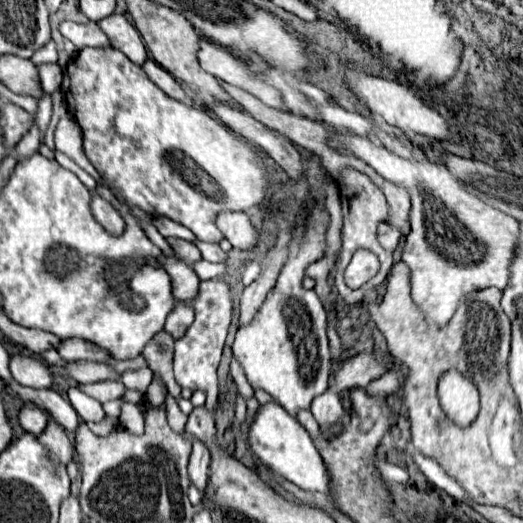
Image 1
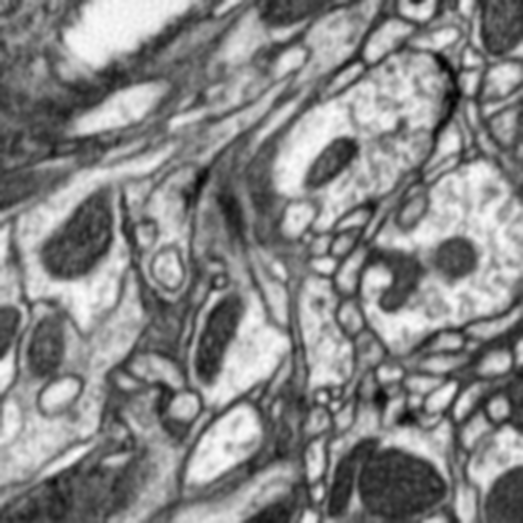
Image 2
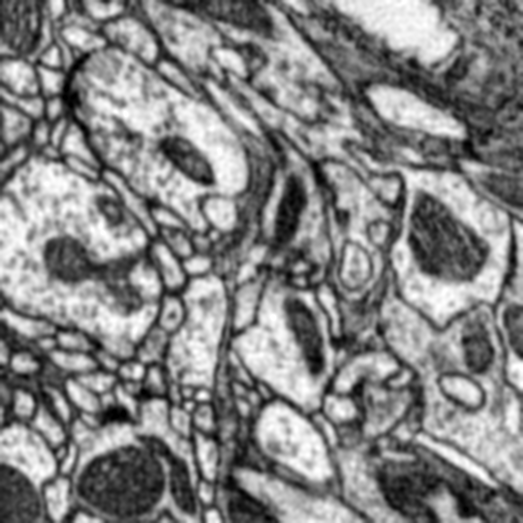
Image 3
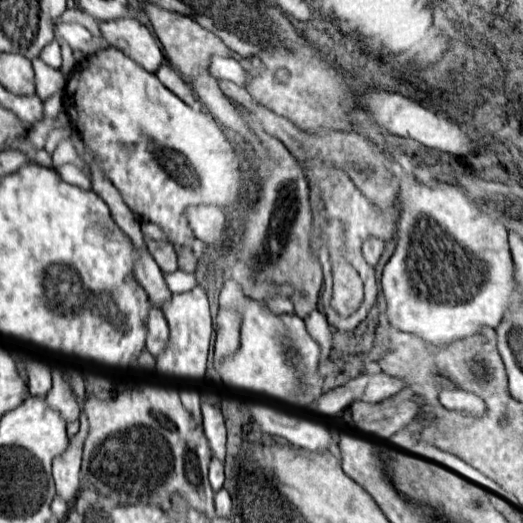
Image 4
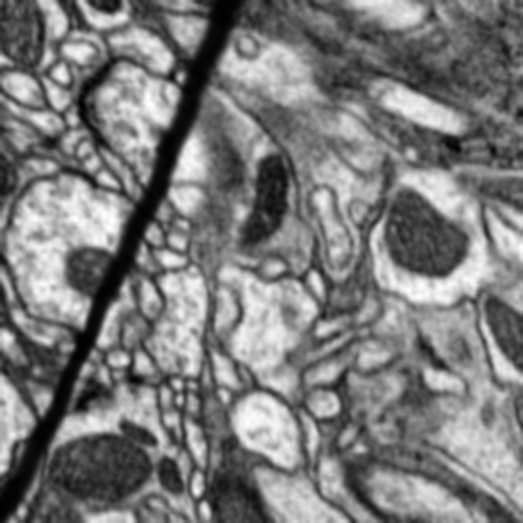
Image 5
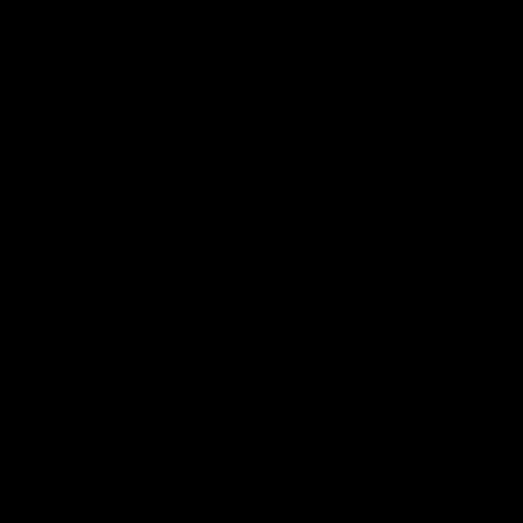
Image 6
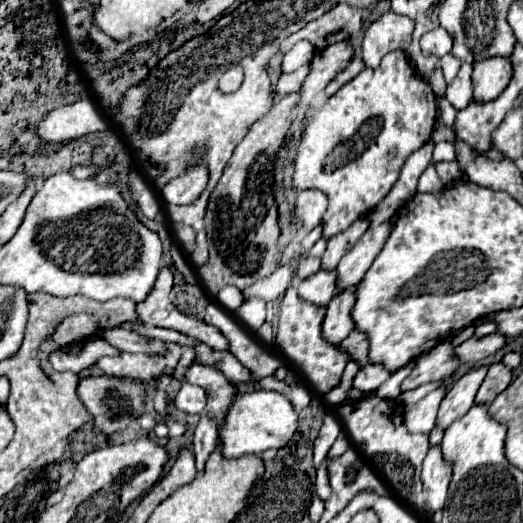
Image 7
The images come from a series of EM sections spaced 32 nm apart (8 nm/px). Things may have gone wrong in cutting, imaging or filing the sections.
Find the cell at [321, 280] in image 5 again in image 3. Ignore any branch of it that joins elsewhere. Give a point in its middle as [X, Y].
[329, 301]

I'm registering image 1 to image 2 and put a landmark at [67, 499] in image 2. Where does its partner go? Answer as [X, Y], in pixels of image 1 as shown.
[440, 517]

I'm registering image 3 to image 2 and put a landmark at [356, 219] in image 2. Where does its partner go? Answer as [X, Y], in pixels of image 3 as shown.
[166, 219]

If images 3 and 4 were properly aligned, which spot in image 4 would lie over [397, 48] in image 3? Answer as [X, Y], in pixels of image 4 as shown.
[391, 52]

